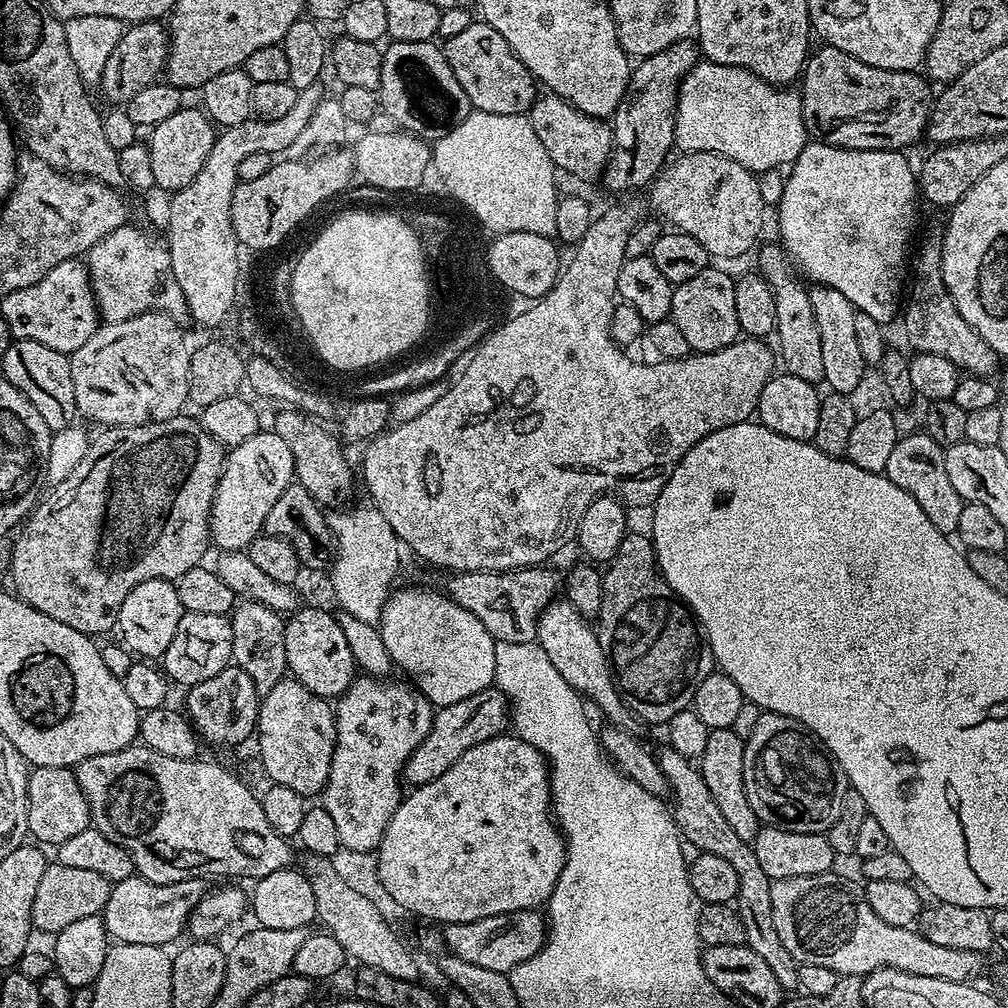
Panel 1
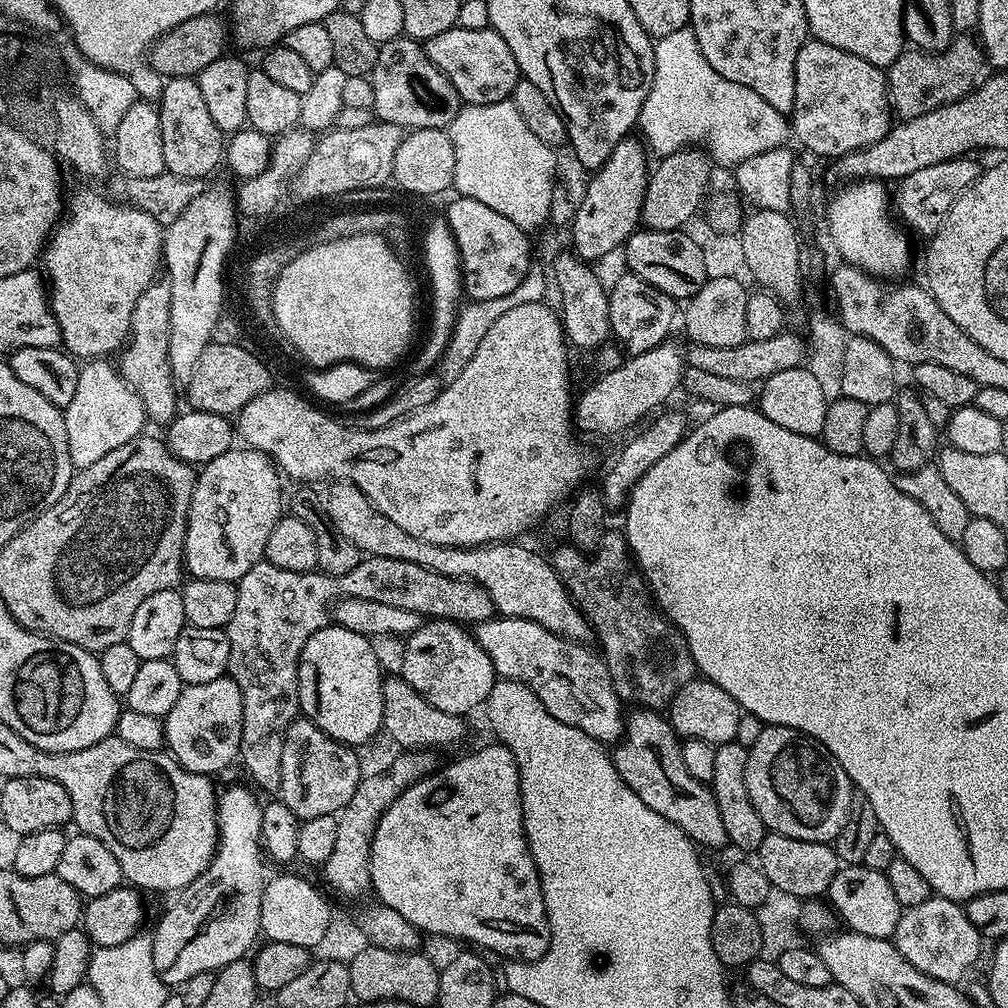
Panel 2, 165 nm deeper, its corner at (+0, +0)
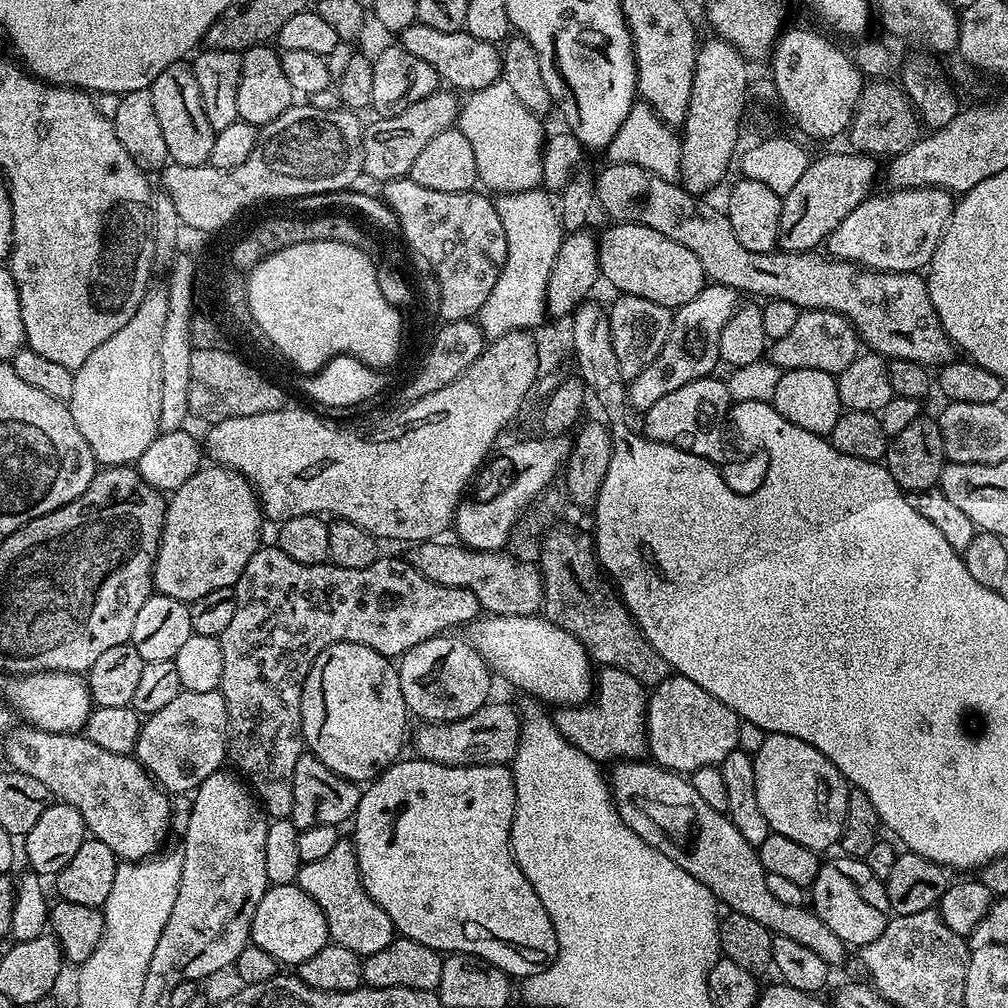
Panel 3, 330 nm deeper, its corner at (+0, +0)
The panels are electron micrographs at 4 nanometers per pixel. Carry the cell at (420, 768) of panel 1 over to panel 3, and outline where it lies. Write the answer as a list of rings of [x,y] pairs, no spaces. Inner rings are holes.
[[[341,838],[338,846],[334,846],[334,850],[319,862],[301,864],[296,883],[302,891],[310,894],[310,898],[314,898],[314,902],[318,902],[326,918],[331,943],[346,946],[346,950],[354,950],[354,954],[363,958],[378,954],[378,950],[386,950],[386,946],[397,939],[398,933],[390,922],[390,914],[386,914],[386,910],[382,910],[382,906],[378,906],[362,886],[356,845],[351,839]]]

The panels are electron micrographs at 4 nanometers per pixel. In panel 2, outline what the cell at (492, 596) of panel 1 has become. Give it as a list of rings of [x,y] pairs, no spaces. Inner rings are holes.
[[[368,556],[361,559],[350,574],[330,576],[327,572],[313,570],[311,572],[295,572],[282,570],[278,566],[261,562],[250,566],[246,574],[236,584],[238,603],[234,605],[234,615],[226,629],[230,642],[230,658],[227,675],[238,682],[238,690],[242,690],[242,742],[240,743],[239,763],[244,763],[251,783],[257,789],[275,793],[282,782],[282,742],[284,735],[300,712],[300,695],[298,694],[298,666],[302,646],[320,628],[327,628],[330,623],[330,609],[345,596],[366,598],[374,602],[386,602],[386,606],[398,606],[402,610],[414,610],[425,618],[455,620],[475,626],[490,620],[494,615],[492,600],[482,585],[475,580],[465,580],[458,576],[438,574],[434,570],[426,570],[426,566],[414,566],[414,562],[402,562],[398,558],[382,558]]]

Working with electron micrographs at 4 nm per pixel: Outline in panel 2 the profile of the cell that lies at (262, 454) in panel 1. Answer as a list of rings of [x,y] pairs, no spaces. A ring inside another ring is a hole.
[[[233,446],[229,452],[218,454],[218,458],[214,458],[209,464],[205,464],[199,469],[196,485],[194,486],[194,494],[190,498],[186,542],[184,543],[184,567],[191,579],[230,580],[238,582],[246,574],[246,570],[250,570],[250,566],[259,564],[264,560],[266,542],[270,542],[270,533],[274,530],[274,526],[279,522],[282,515],[282,509],[280,509],[280,480],[282,481],[281,473],[278,471],[276,463],[272,460],[271,456],[267,456],[266,453],[260,452],[256,448],[249,448],[247,446]]]

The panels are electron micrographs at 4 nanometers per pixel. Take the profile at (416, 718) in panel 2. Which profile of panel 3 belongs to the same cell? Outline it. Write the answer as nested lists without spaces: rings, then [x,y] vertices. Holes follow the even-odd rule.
[[[483,704],[474,714],[457,720],[424,722],[416,732],[416,748],[419,759],[429,760],[447,768],[462,766],[490,766],[508,764],[516,757],[520,741],[522,716],[508,704]]]

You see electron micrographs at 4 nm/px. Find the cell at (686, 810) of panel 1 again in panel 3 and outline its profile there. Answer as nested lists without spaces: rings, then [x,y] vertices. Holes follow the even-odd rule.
[[[601,667],[598,675],[594,680],[594,695],[586,704],[578,704],[575,706],[560,706],[551,713],[552,723],[556,729],[562,734],[562,738],[566,738],[574,746],[578,746],[578,750],[582,750],[582,754],[586,754],[591,760],[597,762],[616,762],[621,758],[625,760],[639,760],[648,752],[648,698],[650,692],[645,684],[638,682],[638,678],[634,678],[634,674],[626,674],[626,670],[618,670],[617,668]]]

